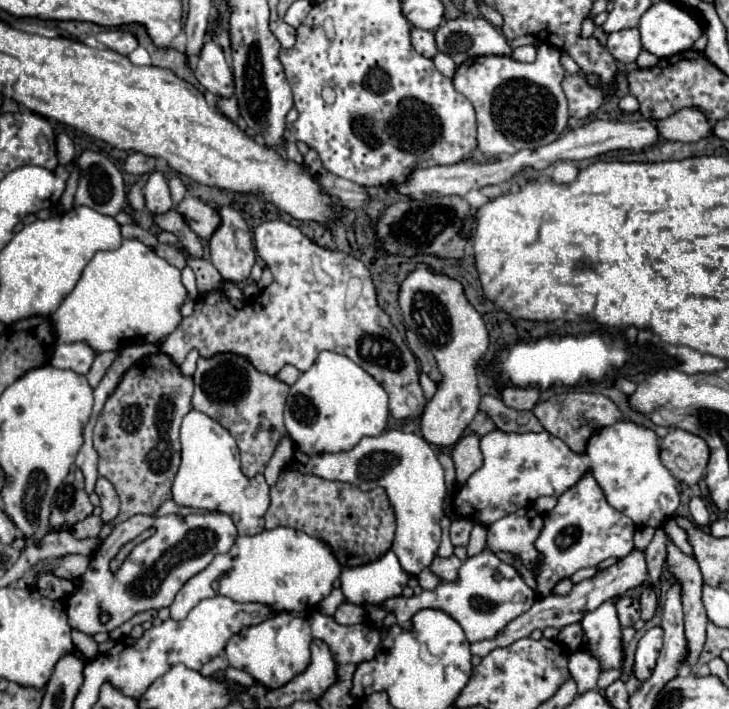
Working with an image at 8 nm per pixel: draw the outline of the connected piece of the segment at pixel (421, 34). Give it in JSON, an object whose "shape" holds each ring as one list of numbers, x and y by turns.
{"shape":[[411,28,411,44,413,44,413,48,419,52,419,54,423,54,423,56,427,56,427,58,433,58,435,56,435,52,437,52,437,44,435,44,435,36,433,36,433,32,429,32,429,30,421,30,421,28]]}

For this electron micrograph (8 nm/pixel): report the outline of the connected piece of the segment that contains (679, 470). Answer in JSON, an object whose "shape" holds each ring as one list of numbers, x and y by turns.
{"shape":[[671,428,661,442,661,460,679,482,693,486,703,478,709,448,703,438]]}

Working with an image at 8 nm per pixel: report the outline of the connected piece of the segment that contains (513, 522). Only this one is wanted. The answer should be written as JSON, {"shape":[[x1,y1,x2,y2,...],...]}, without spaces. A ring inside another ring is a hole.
{"shape":[[523,508,519,512,513,512,511,516,505,516,495,524,487,526,487,548,491,552,505,550,517,554,521,556,525,566,533,570,539,554,535,552,535,548,531,548,531,544,539,534,541,526,541,514,535,508]]}

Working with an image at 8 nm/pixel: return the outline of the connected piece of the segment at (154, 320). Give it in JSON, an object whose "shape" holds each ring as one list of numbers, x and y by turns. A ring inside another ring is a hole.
{"shape":[[123,240,117,250,97,252,93,256,93,260,83,270,81,280,77,282,73,292,63,300,51,320,55,320,55,334,59,336,59,344,87,340,87,344,91,344,91,348,95,348,95,352,99,354,107,350,123,350,131,344,155,342,169,336,181,322,179,308,183,306,185,298,187,292,181,284,181,272,175,266,167,264,139,240]]}

